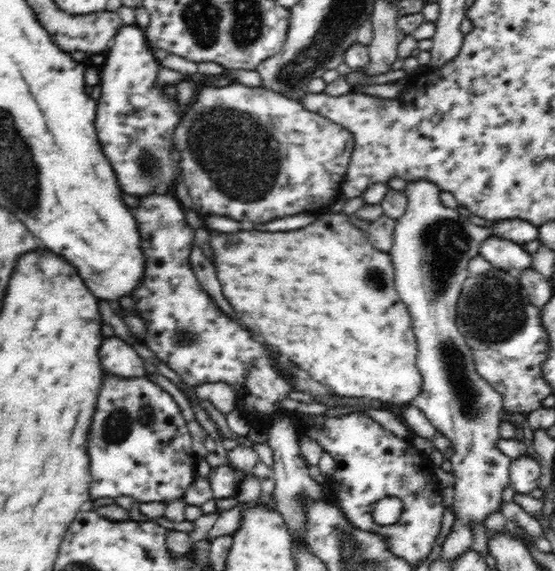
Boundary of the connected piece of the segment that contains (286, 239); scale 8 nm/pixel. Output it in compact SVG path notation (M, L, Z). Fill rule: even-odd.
M331 213L331 215L321 215L317 223L307 225L305 229L299 231L287 231L287 233L267 233L267 231L239 231L239 233L211 233L211 247L213 247L213 265L217 269L219 283L223 287L225 299L231 303L235 317L245 321L247 327L255 327L255 335L261 335L263 339L269 339L269 345L279 347L285 357L289 357L290 363L299 366L314 384L322 385L325 391L341 397L368 397L377 399L379 402L390 403L393 406L402 408L411 405L413 399L421 393L423 383L422 375L417 367L418 345L414 332L412 331L412 321L409 310L394 284L394 266L392 265L389 253L379 251L369 241L369 236L365 231L356 227L347 214Z

